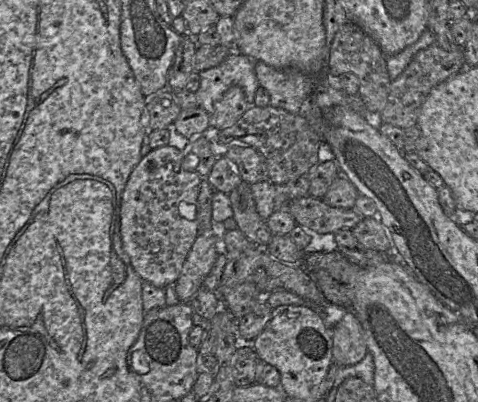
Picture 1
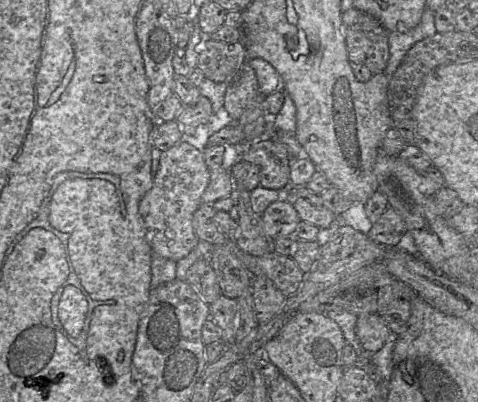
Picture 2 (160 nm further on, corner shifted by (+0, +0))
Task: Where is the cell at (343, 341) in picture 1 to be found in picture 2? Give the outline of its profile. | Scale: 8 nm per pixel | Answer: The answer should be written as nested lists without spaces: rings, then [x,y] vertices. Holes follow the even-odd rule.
[[[362,314],[358,316],[355,332],[362,349],[368,355],[377,353],[393,336],[388,326],[378,315]]]

